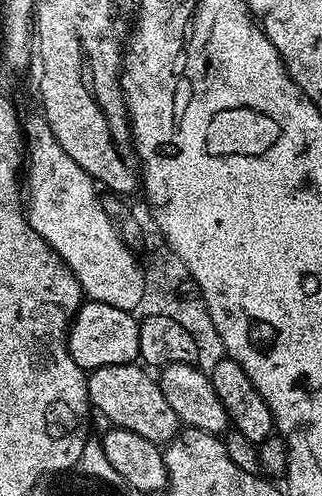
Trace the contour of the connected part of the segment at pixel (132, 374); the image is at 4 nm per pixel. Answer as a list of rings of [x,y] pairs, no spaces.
[[[142,364],[97,367],[87,375],[87,386],[91,392],[90,404],[99,408],[99,413],[116,429],[133,431],[156,443],[166,443],[178,435],[181,422],[177,411],[169,407],[169,399],[161,391],[158,380],[146,373]]]

